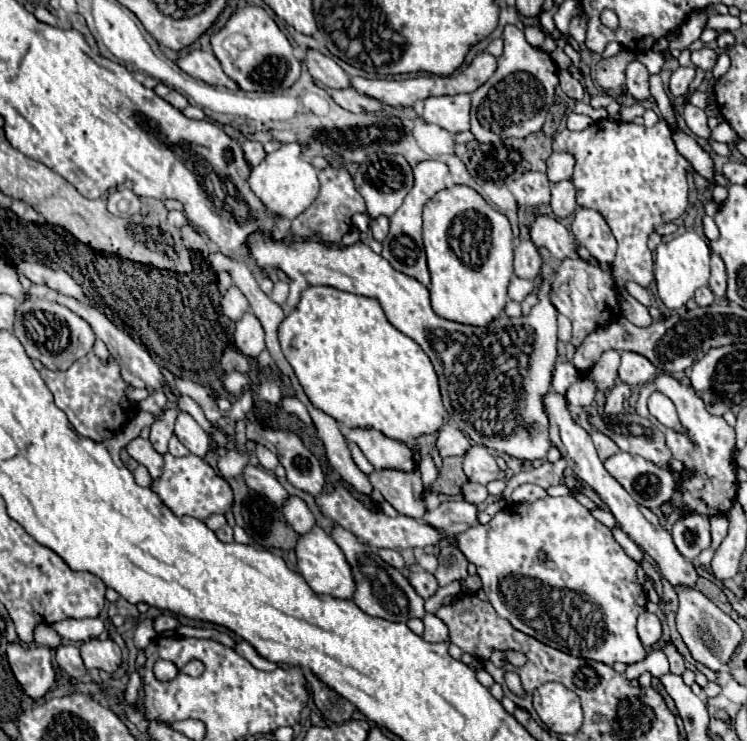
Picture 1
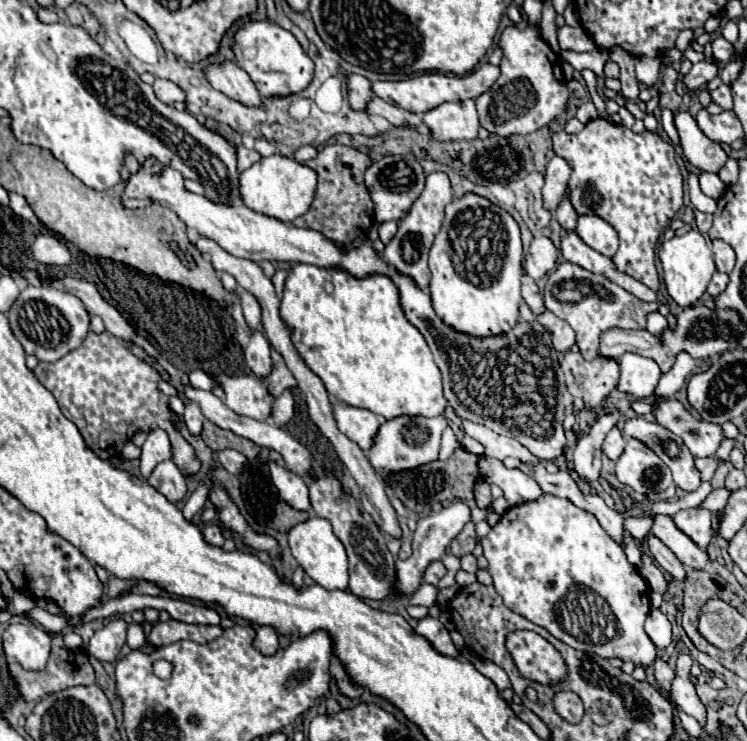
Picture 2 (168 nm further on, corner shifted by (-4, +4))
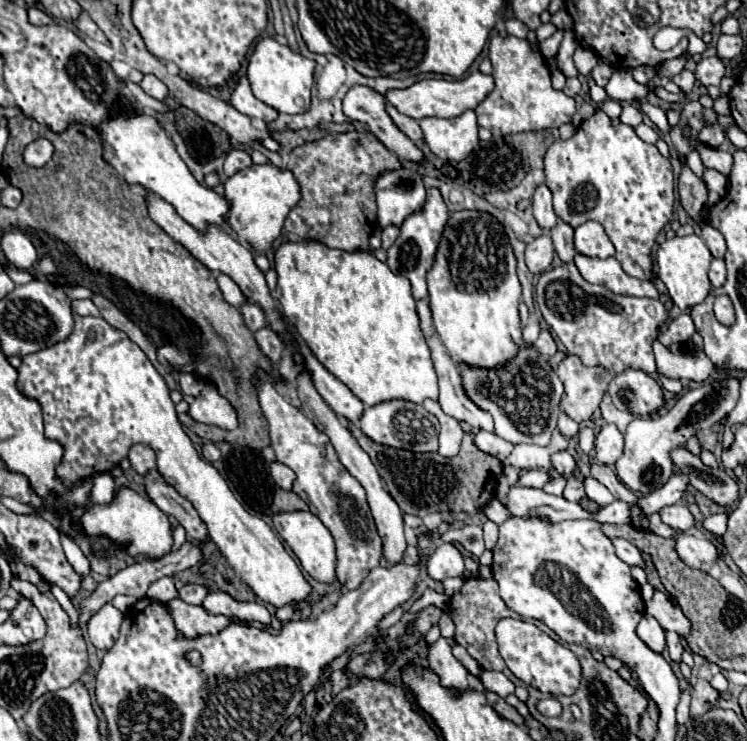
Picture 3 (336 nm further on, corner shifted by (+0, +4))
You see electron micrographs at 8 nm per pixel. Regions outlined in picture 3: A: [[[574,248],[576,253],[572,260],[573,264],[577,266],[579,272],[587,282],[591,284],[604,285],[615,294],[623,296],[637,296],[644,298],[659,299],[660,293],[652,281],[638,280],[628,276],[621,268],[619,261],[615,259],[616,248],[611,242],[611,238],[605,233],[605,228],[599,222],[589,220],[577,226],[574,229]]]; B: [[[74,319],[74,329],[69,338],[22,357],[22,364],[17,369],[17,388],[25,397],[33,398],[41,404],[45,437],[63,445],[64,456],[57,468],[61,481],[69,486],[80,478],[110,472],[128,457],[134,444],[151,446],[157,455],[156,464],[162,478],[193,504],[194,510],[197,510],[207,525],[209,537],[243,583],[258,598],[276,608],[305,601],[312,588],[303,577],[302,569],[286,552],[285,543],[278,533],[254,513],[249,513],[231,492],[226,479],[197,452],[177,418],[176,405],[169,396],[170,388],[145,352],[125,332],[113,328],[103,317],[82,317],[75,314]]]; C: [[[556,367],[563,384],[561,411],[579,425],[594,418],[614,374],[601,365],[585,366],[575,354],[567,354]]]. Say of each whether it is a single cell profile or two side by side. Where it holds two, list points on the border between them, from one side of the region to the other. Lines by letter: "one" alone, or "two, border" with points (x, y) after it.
A: two, border (576, 252), (579, 251), (585, 256), (591, 257), (613, 257)
B: one
C: one

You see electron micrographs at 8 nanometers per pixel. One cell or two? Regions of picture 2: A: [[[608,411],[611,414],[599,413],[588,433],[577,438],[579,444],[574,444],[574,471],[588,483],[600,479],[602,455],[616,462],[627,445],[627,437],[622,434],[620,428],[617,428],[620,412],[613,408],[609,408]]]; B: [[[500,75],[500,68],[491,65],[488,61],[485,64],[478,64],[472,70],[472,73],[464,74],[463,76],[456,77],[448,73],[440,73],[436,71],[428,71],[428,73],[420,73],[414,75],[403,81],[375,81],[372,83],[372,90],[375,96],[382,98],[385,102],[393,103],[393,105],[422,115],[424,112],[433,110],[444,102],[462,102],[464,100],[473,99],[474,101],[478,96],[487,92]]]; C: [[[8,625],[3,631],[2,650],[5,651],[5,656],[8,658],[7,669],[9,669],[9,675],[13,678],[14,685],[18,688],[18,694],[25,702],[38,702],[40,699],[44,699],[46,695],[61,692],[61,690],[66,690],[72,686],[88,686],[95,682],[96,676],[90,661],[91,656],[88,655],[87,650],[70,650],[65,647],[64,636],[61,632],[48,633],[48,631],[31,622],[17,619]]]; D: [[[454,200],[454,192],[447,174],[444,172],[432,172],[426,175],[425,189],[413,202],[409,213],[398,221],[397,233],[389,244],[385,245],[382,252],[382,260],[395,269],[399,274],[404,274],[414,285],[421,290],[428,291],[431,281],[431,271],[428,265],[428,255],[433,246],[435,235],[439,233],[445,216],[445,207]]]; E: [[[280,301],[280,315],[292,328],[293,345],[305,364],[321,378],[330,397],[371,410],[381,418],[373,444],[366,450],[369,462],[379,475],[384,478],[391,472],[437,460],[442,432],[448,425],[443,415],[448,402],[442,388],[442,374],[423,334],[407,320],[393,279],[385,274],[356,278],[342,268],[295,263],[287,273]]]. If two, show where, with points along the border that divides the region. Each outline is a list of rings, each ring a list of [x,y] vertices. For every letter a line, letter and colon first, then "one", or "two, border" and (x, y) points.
A: two, border (616, 425), (602, 439), (600, 448), (602, 454)
B: one
C: two, border (50, 633), (51, 643), (48, 659), (42, 669), (27, 669), (17, 661), (8, 661)
D: one
E: two, border (442, 415), (402, 414), (382, 420)

